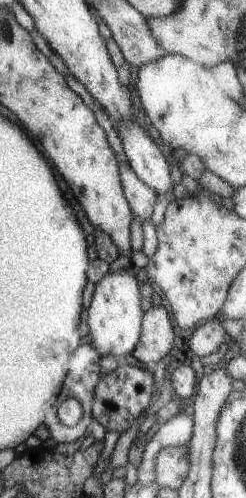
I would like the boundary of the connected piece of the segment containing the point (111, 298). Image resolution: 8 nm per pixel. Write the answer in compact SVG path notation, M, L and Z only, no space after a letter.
M116 269L106 274L98 283L88 309L87 324L90 328L89 340L101 357L114 355L123 360L125 355L136 347L141 335L141 323L144 312L140 307L142 284L136 279L136 275L130 275L128 269Z

